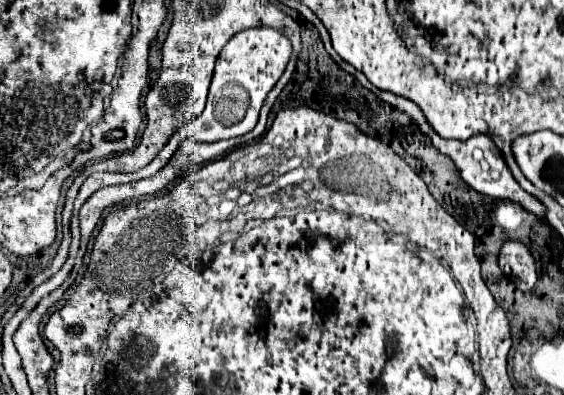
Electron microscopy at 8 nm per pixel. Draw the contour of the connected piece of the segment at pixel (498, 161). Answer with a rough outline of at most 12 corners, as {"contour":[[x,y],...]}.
{"contour":[[486,136],[448,140],[466,184],[520,204],[546,222],[546,208],[510,174]]}

